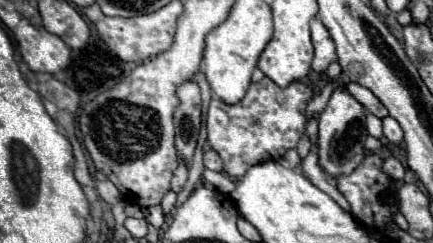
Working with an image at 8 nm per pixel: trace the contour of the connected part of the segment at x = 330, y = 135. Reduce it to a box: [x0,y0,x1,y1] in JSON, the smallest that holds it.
[318,89,368,179]

